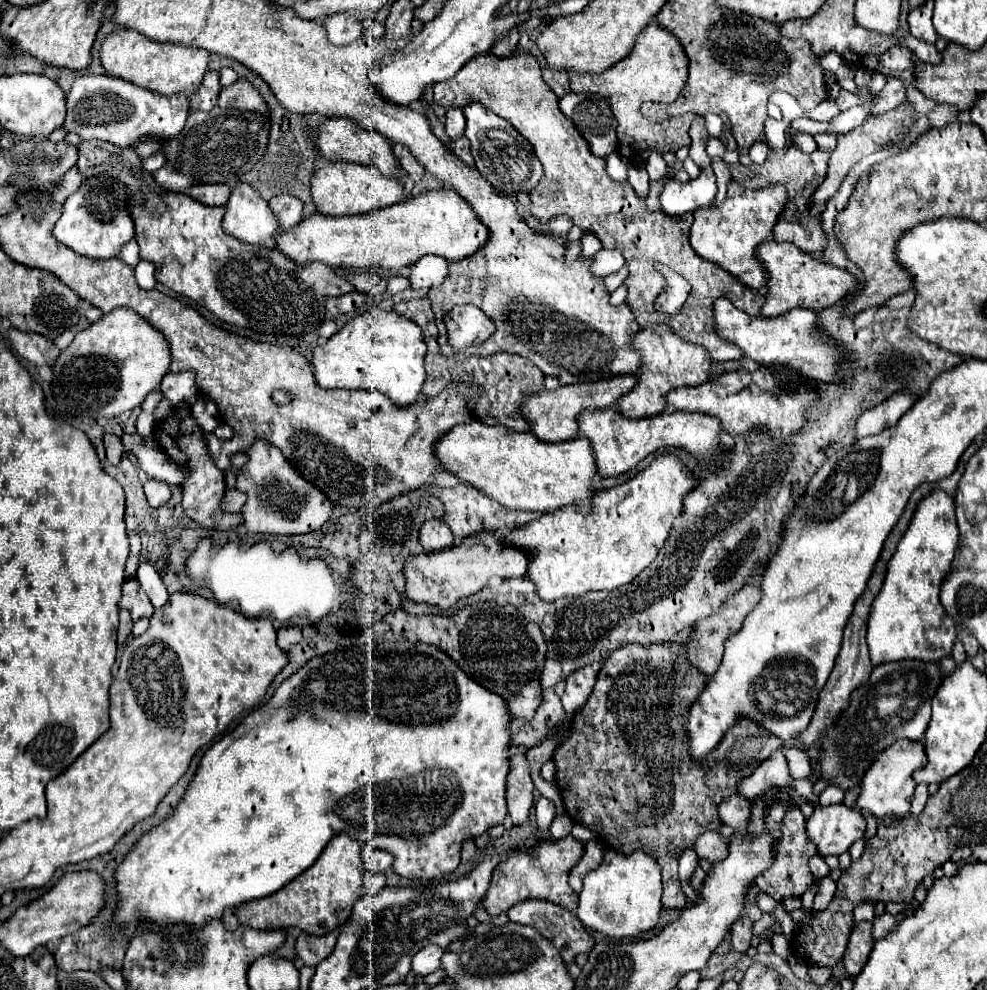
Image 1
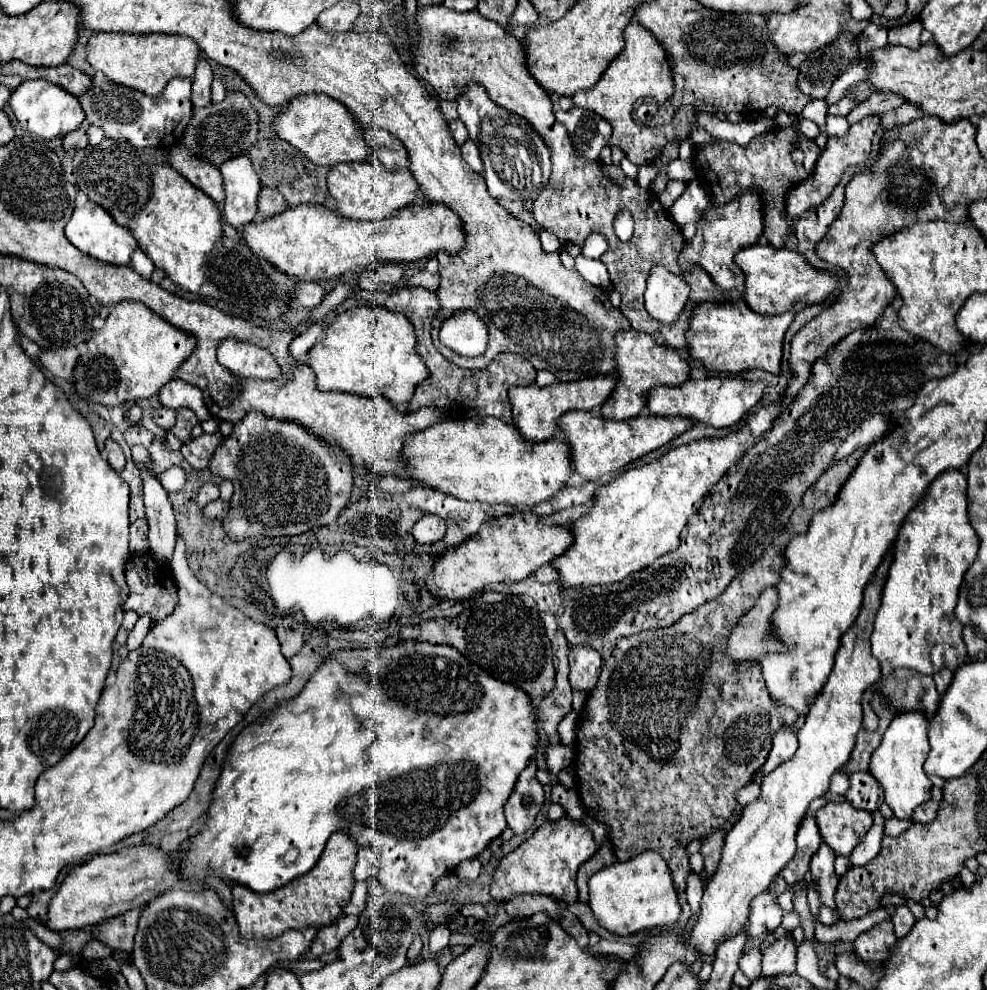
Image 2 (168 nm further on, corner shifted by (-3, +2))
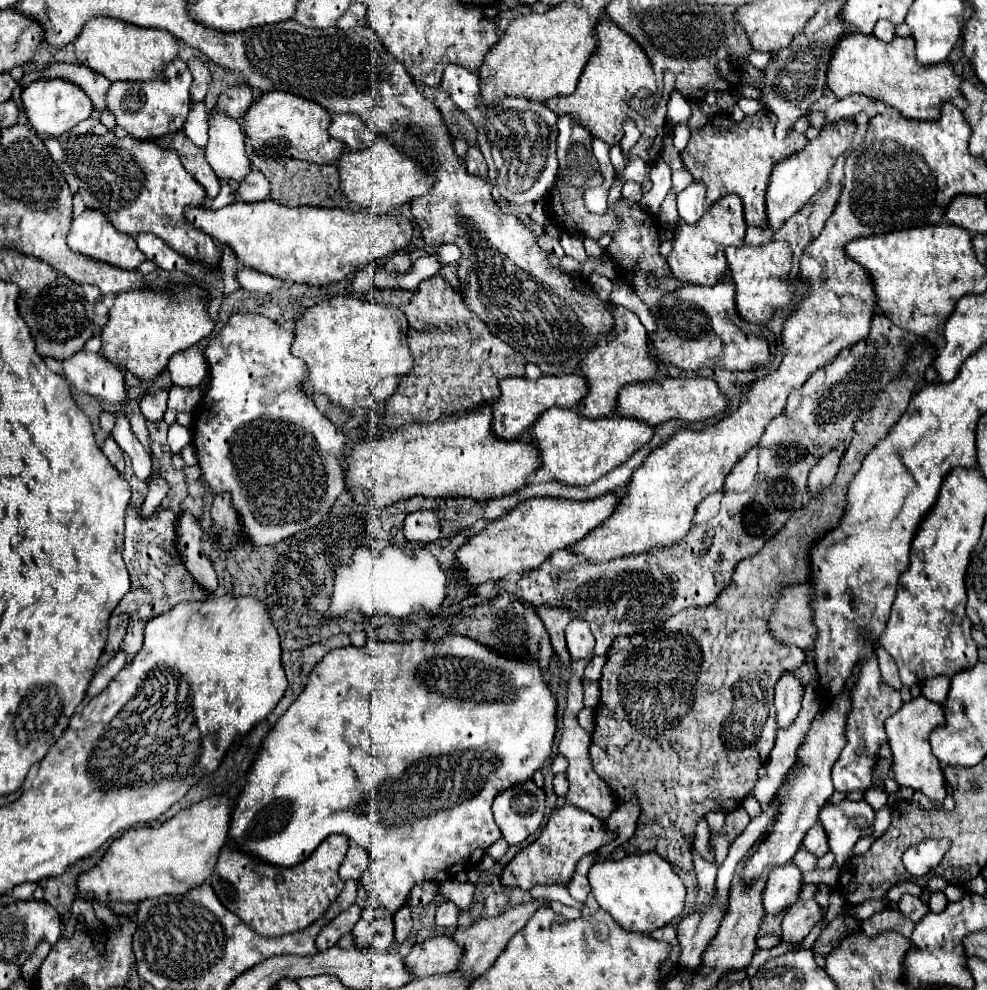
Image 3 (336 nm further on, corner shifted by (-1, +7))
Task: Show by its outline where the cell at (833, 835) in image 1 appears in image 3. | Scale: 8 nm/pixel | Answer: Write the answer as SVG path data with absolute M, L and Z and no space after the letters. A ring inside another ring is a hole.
M841 800L839 804L825 804L819 820L827 832L835 864L843 866L853 856L855 842L873 832L875 812L865 800Z

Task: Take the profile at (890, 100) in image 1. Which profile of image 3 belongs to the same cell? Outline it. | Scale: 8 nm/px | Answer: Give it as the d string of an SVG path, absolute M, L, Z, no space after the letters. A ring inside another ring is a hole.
M855 94L855 96L847 96L843 100L837 100L831 108L825 110L825 118L827 122L839 122L839 120L845 120L845 118L853 118L855 114L863 112L865 106L871 106L875 104L877 100L873 98L867 98L863 94Z

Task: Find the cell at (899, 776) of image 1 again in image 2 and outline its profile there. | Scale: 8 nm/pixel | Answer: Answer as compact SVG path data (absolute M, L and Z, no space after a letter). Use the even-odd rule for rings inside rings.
M921 713L897 715L887 727L881 739L881 745L877 747L869 763L869 771L885 787L885 803L893 809L897 819L911 819L915 807L931 799L933 783L923 771L923 763L929 753L927 725L929 725L929 719L921 717Z

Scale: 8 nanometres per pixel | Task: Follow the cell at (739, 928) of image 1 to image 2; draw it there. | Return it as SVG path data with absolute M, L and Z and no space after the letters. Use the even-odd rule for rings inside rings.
M761 893L751 901L751 915L747 923L747 935L763 937L765 933L775 931L781 925L783 909L777 903L775 893Z

